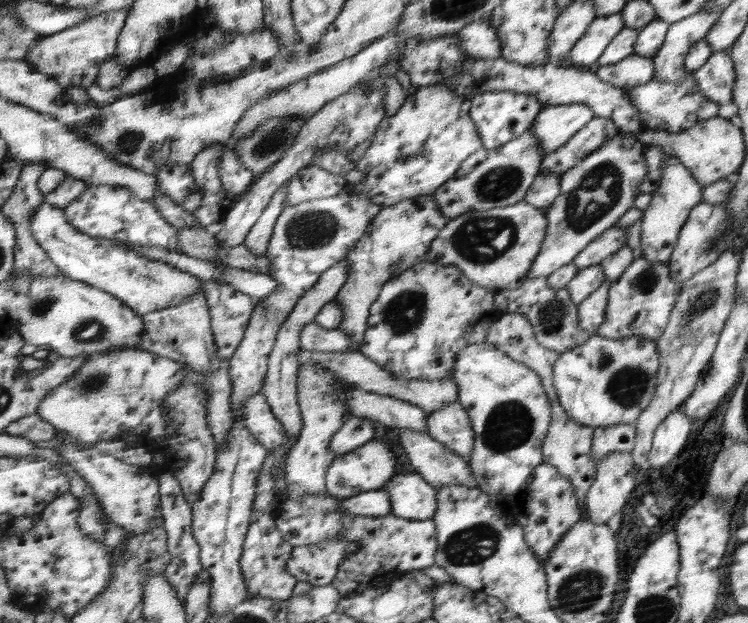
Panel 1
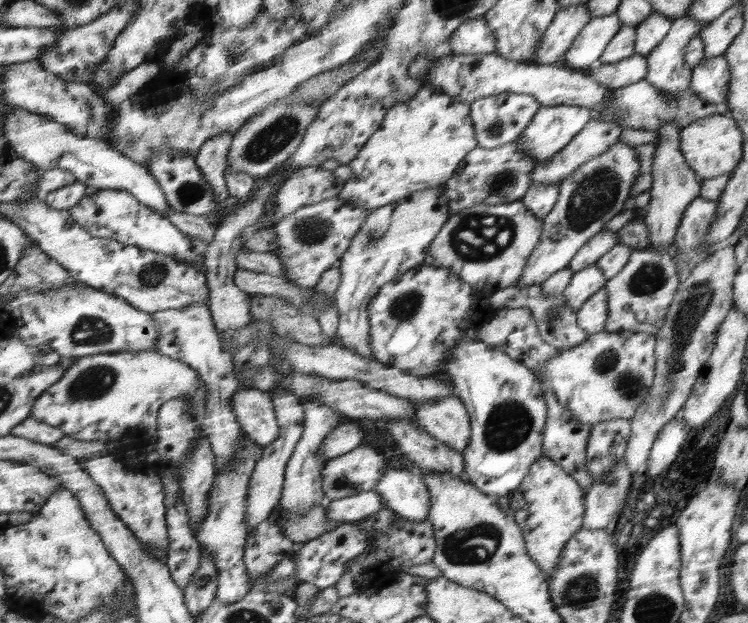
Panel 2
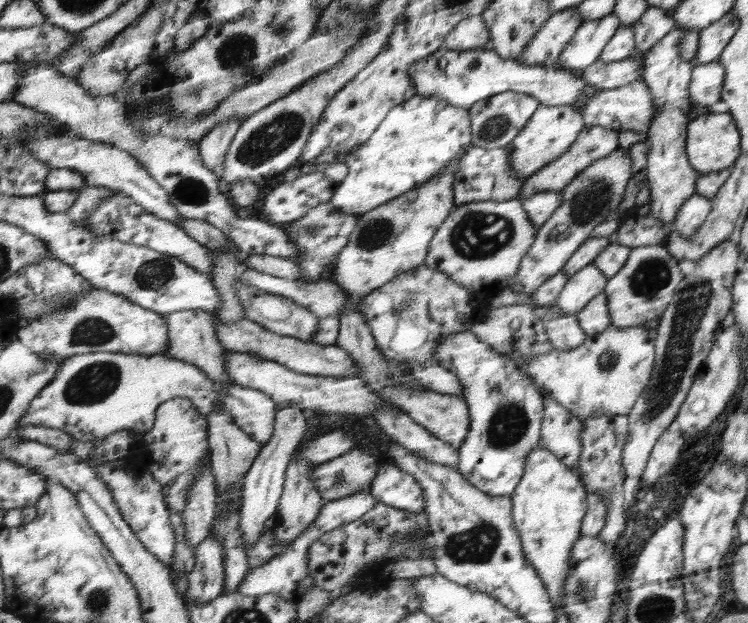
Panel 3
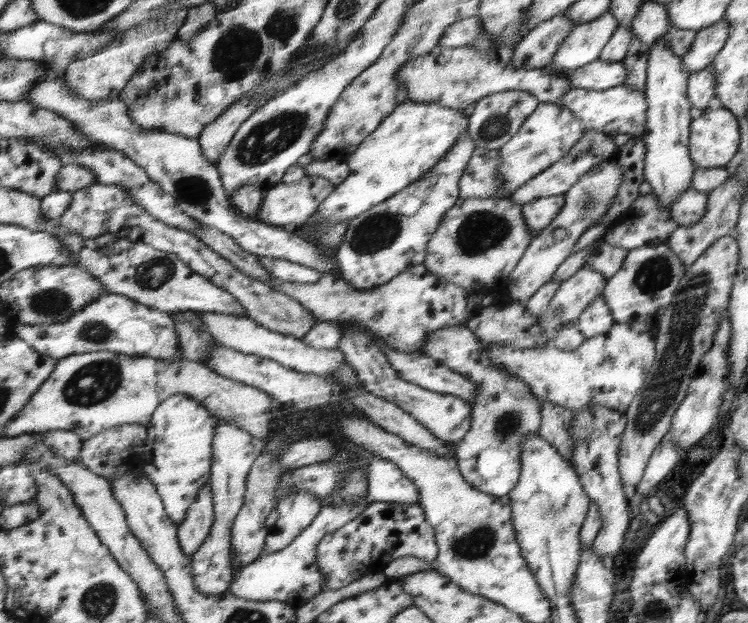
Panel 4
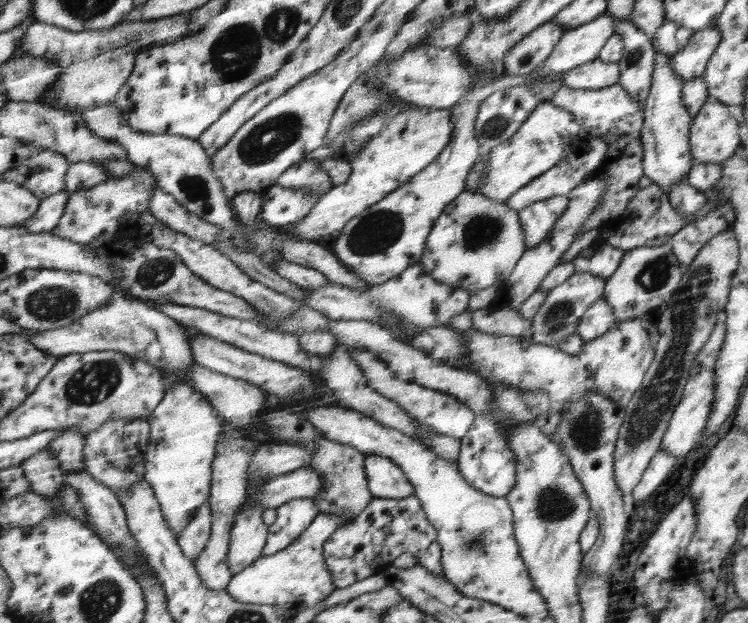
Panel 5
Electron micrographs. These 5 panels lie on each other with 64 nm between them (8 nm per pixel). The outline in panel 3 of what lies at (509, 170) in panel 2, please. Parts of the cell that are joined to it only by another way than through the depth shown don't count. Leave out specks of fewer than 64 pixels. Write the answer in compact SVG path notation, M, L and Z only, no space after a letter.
M472 146L465 152L453 176L453 201L455 207L469 202L504 202L516 199L519 196L525 180L517 177L509 161L509 152L506 150L506 146L490 150Z

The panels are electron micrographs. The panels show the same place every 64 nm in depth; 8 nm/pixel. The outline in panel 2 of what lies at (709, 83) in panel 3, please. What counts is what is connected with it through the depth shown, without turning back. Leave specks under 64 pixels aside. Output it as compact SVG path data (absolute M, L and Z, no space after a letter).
M724 55L703 61L692 69L689 89L705 103L727 102L730 69Z

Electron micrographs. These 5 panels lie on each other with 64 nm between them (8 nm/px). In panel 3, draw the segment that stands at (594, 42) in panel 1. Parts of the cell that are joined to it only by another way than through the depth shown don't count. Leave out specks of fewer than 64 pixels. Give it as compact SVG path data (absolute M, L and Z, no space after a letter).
M613 12L593 21L583 21L567 48L560 53L558 68L580 71L596 62L609 40L622 26Z

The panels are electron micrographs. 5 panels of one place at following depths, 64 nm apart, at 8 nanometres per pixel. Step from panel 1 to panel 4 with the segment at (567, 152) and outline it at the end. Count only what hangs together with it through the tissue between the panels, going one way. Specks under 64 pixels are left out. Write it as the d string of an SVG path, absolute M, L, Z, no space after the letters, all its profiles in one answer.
M594 129L585 130L580 140L563 156L558 162L554 162L552 166L548 166L546 170L542 170L540 174L536 174L534 178L530 178L517 188L509 198L517 205L525 205L527 202L534 200L536 197L552 196L564 194L590 167L596 163L606 161L616 150L612 134L606 134Z

